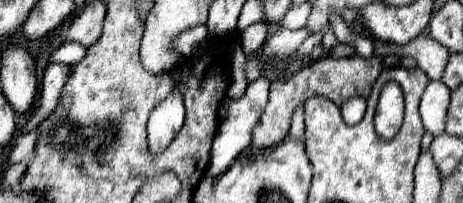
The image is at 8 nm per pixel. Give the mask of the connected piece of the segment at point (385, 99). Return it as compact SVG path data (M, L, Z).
M388 88L378 100L376 108L376 132L380 138L390 140L402 124L404 118L404 98L400 88Z

